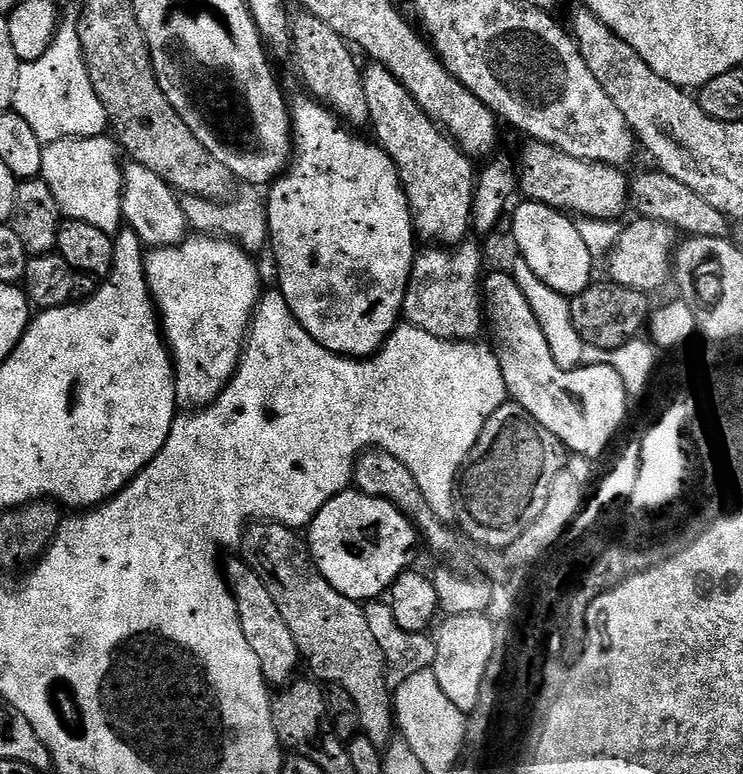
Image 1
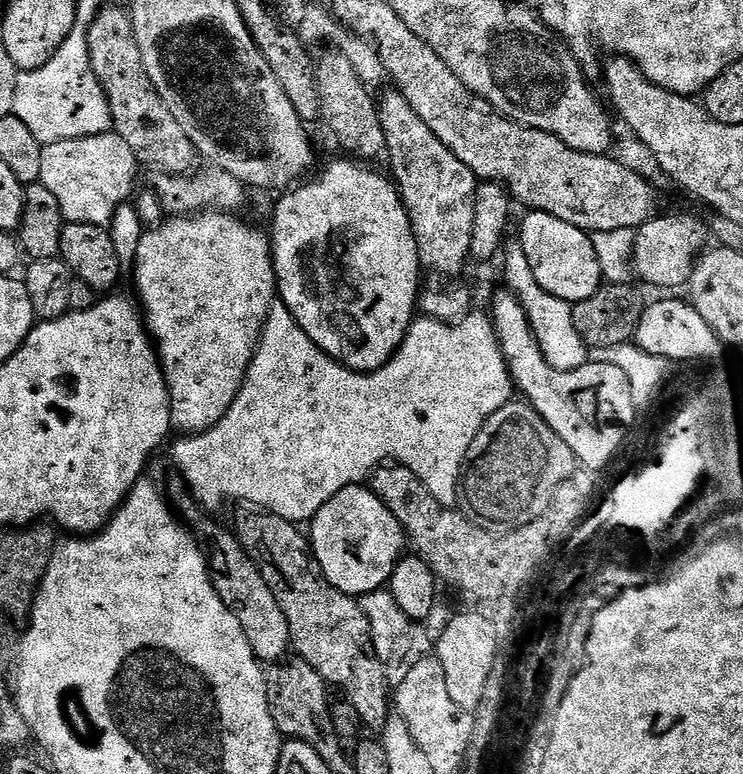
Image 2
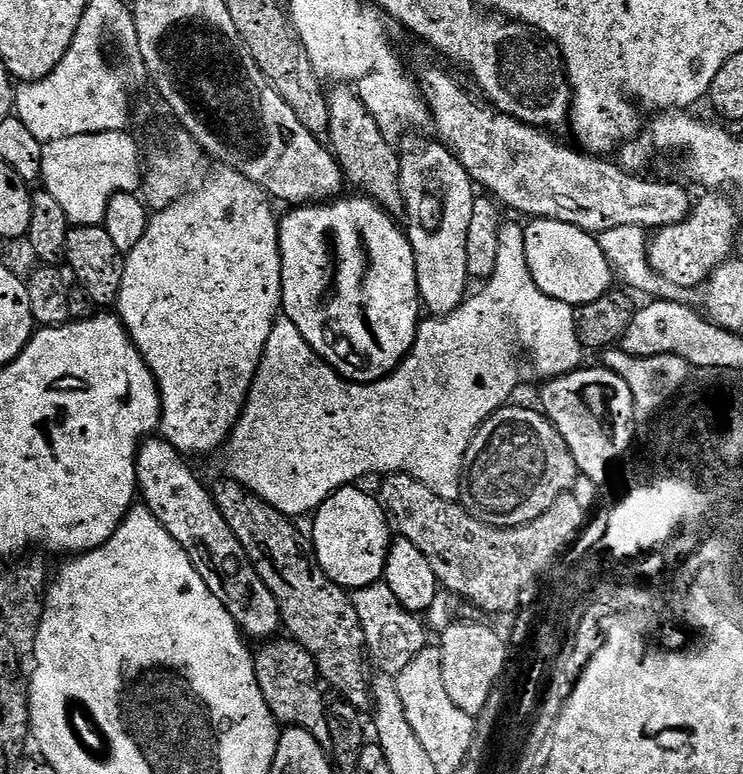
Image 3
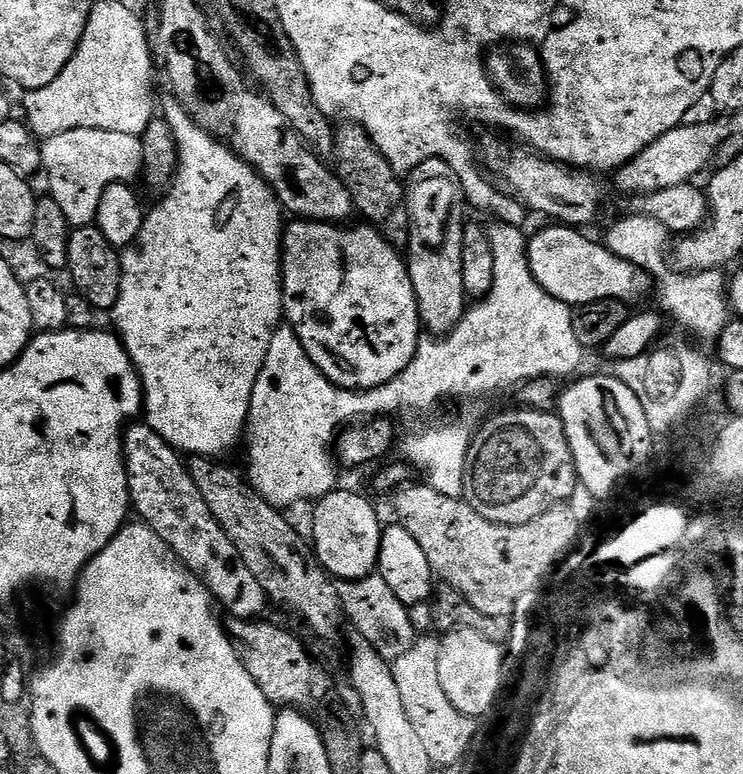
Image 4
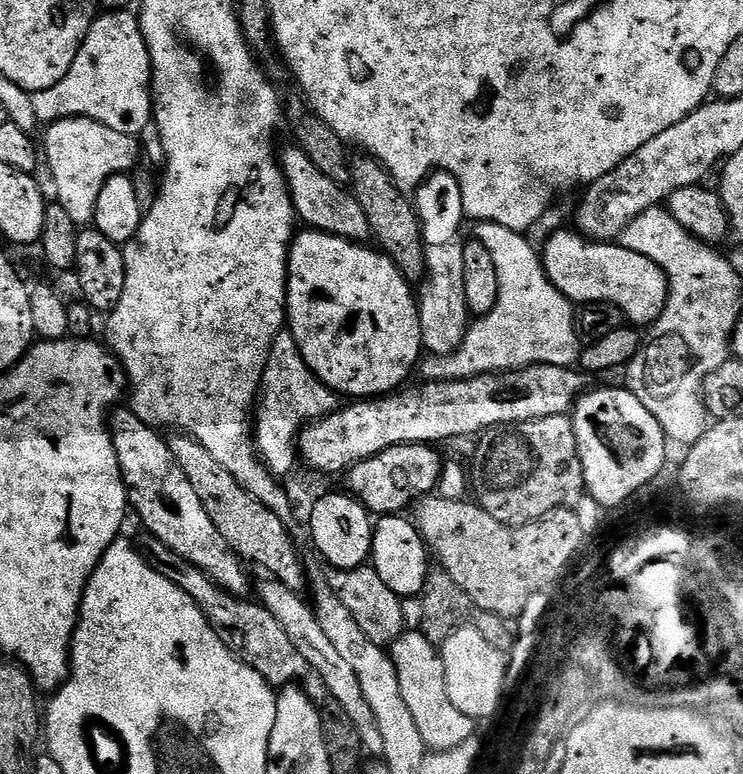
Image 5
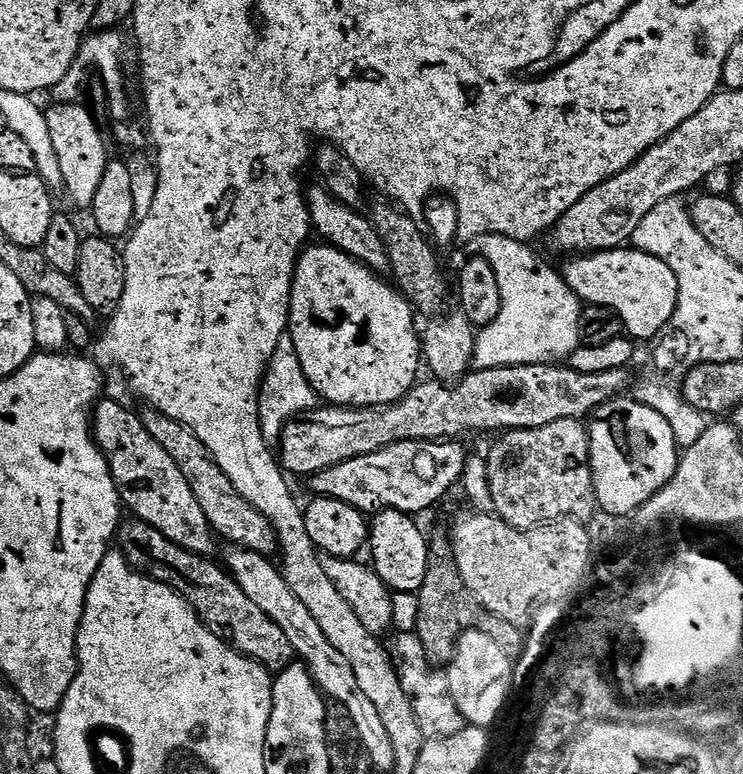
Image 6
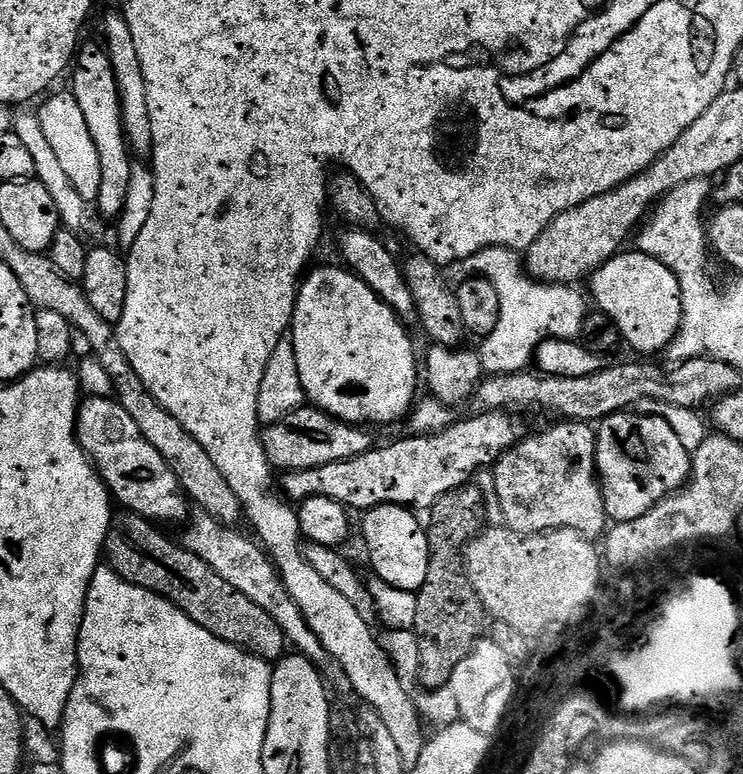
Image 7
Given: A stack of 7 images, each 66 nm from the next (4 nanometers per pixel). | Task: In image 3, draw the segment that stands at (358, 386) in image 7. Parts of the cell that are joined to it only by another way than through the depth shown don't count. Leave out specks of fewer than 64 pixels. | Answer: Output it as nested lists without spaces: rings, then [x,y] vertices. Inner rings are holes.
[[[352,194],[349,200],[337,198],[331,202],[321,202],[307,206],[296,206],[288,217],[279,221],[280,225],[280,257],[282,258],[282,312],[287,320],[298,326],[298,334],[306,338],[306,342],[325,360],[334,371],[345,380],[353,380],[356,384],[369,384],[375,380],[391,377],[392,372],[404,360],[408,359],[408,351],[416,341],[416,329],[422,323],[422,305],[418,290],[418,274],[414,262],[414,250],[408,241],[407,231],[400,228],[395,219],[389,216],[374,200],[363,194]]]

